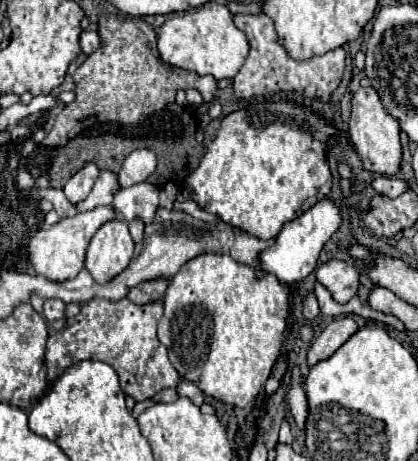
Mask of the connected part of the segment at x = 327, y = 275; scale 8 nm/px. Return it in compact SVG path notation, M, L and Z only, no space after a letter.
M330 259L322 263L316 269L316 279L332 293L336 303L348 303L360 287L358 269L340 259Z

